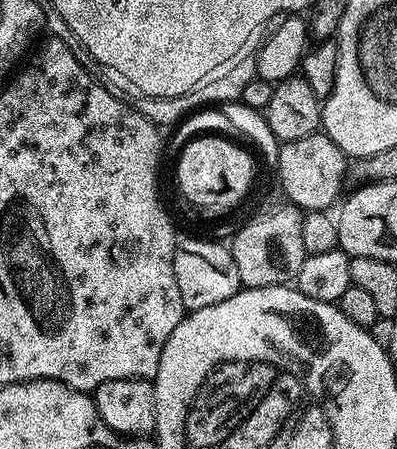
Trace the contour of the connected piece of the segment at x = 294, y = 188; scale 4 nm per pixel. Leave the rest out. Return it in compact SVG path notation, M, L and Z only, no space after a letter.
M317 131L302 139L283 142L280 147L279 167L279 188L297 209L328 211L331 210L332 204L334 204L333 206L337 204L338 198L341 196L340 188L344 185L344 177L346 181L346 155L329 139L327 133Z

